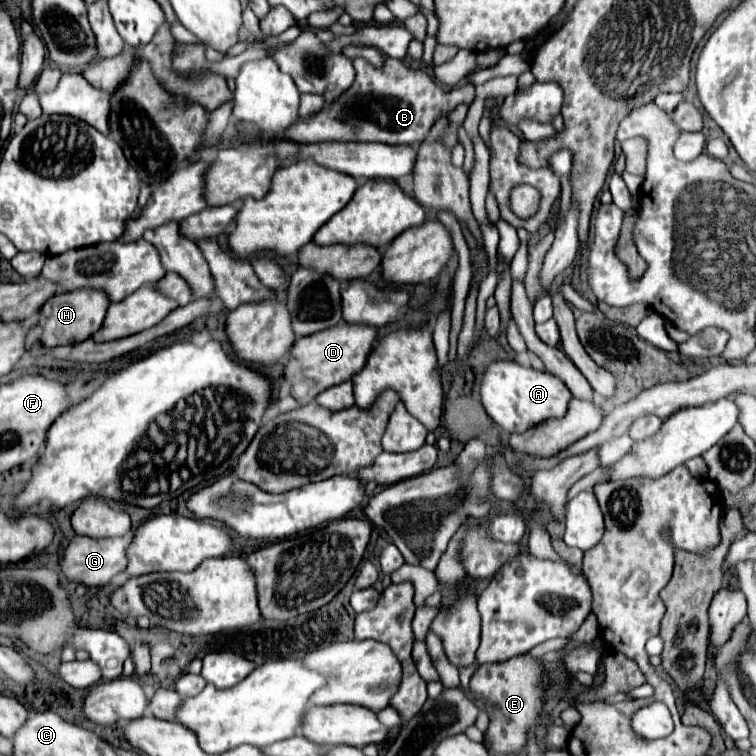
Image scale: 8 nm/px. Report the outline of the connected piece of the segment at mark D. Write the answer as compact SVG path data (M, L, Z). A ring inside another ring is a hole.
M341 322L333 328L321 330L317 334L297 338L289 350L289 358L283 366L283 378L291 386L291 396L301 404L309 404L317 398L323 390L337 386L345 380L351 380L353 374L357 374L363 364L367 362L367 356L371 352L371 344L375 340L377 330L373 326L353 326L347 322Z

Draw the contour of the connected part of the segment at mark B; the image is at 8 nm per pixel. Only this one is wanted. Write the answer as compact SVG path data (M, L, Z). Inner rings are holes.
M355 58L355 82L341 94L339 100L325 106L319 114L311 118L301 118L283 136L297 142L383 142L383 144L407 144L419 146L423 138L431 132L435 118L455 110L459 104L471 104L475 98L475 86L463 84L457 88L437 86L435 80L423 72L407 68L401 60L385 58L383 68L371 66L365 58Z

